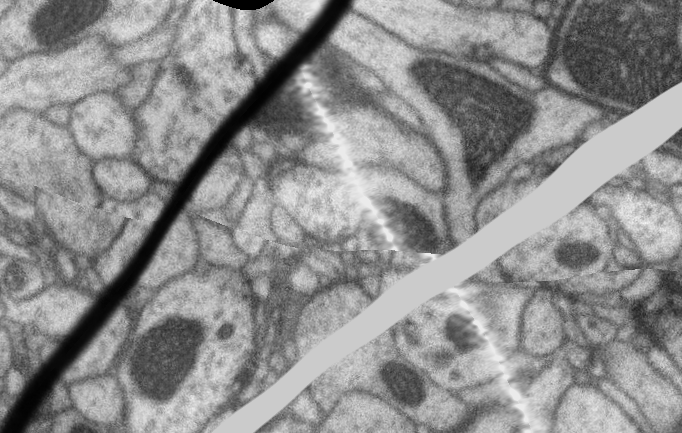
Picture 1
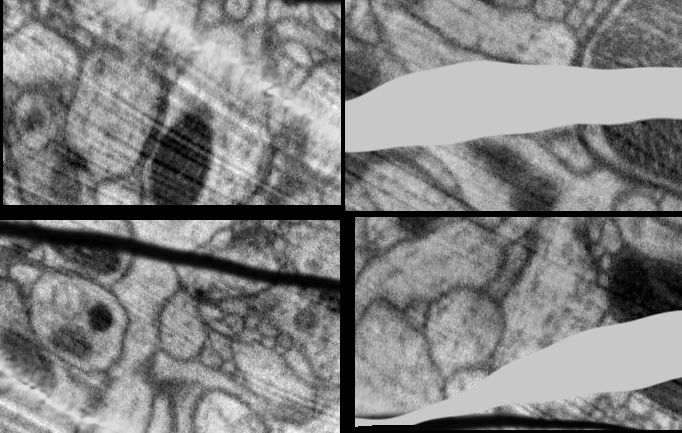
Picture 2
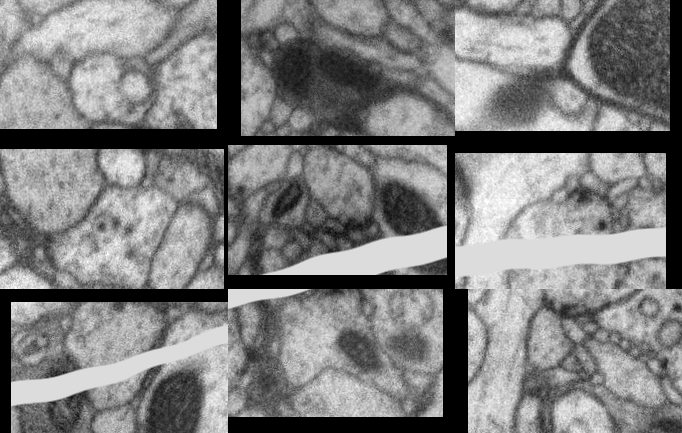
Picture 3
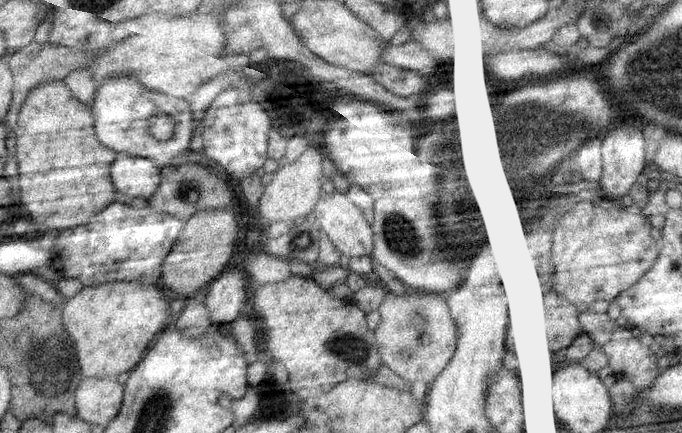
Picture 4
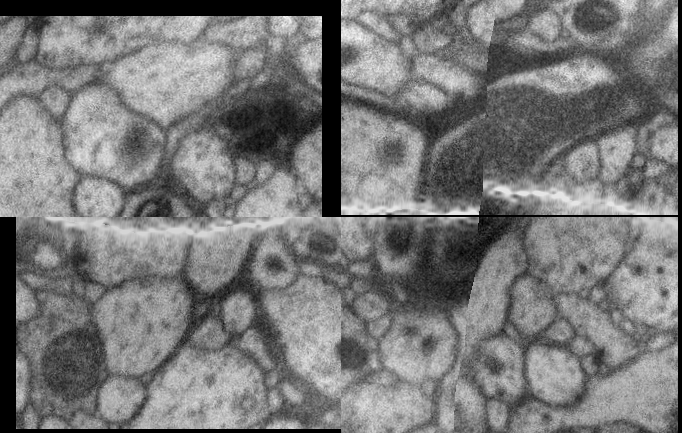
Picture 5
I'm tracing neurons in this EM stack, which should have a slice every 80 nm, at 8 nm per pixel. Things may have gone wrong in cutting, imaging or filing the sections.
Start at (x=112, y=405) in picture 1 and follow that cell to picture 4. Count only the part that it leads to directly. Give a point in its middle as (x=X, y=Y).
(x=97, y=402)

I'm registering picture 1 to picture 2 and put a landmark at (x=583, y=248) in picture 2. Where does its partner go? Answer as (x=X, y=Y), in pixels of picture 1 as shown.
(x=239, y=66)

